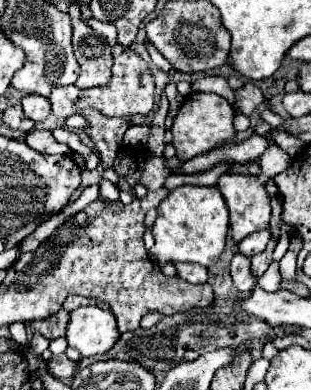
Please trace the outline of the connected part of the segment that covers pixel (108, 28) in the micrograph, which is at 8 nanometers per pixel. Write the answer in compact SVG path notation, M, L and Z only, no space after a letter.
M87 19L87 25L91 25L91 28L98 31L101 35L105 35L111 47L117 45L117 27L113 23L101 23L97 19Z

